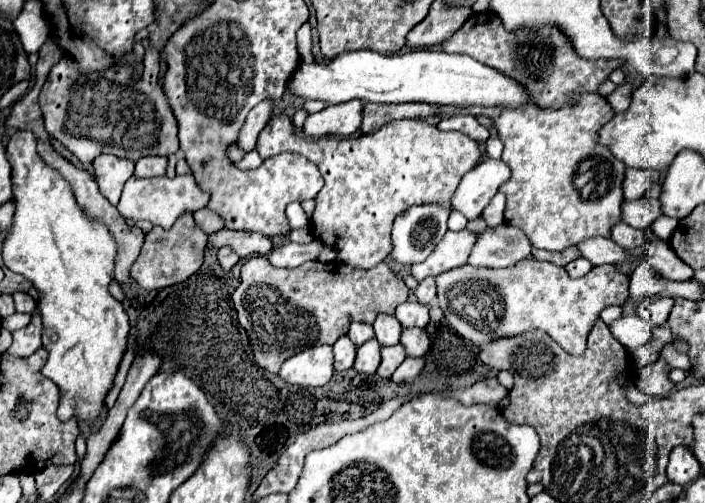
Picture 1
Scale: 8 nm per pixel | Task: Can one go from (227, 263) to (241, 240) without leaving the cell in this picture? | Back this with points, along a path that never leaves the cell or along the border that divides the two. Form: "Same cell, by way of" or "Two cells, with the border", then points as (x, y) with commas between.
Two cells, with the border (218, 250), (220, 250), (222, 247), (230, 246), (241, 258)

